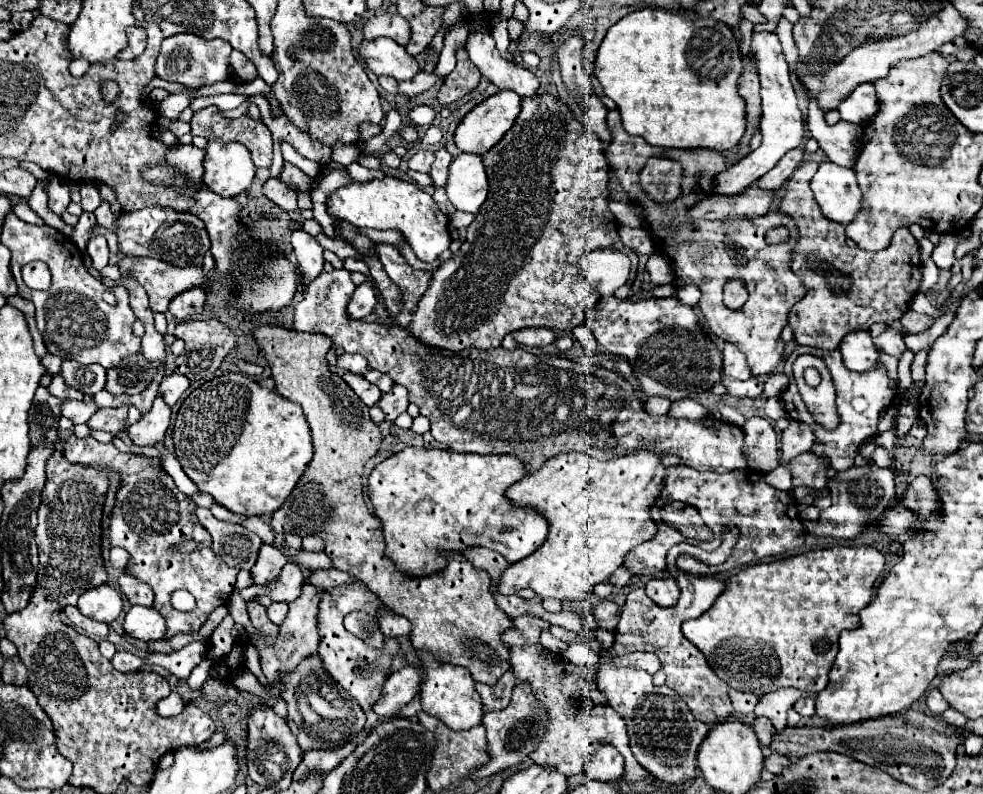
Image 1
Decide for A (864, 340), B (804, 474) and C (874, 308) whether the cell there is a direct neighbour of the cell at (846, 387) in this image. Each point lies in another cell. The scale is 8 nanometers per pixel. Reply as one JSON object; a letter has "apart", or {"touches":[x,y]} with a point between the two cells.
{"A":{"touches":[853,370]},"B":{"touches":[823,459]},"C":{"touches":[818,348]}}

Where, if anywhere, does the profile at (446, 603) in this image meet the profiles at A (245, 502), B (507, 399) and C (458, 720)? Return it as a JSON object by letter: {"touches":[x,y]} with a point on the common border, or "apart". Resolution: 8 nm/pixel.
{"A":{"touches":[311,443]},"B":{"touches":[314,332]},"C":{"touches":[447,662]}}

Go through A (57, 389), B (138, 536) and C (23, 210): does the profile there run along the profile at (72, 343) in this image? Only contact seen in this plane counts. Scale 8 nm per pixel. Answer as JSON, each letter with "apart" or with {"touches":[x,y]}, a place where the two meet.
{"A":"apart","B":"apart","C":{"touches":[25,220]}}

